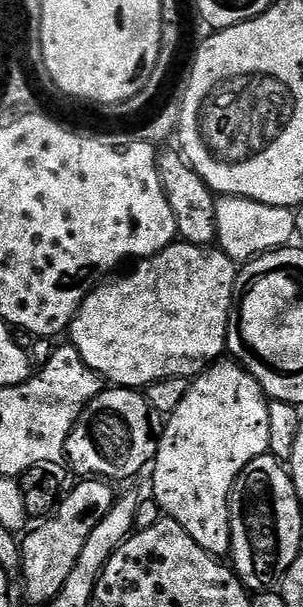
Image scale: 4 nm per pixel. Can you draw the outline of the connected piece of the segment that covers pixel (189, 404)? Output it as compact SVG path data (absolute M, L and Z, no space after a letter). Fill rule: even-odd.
M224 357L207 366L199 375L189 382L186 397L182 405L167 416L160 432L160 444L156 457L151 464L152 491L151 498L156 500L161 512L167 518L178 521L202 549L212 555L224 557L232 550L232 530L228 520L228 498L237 477L254 461L254 457L269 454L270 445L270 400L265 395L262 385L245 367Z

